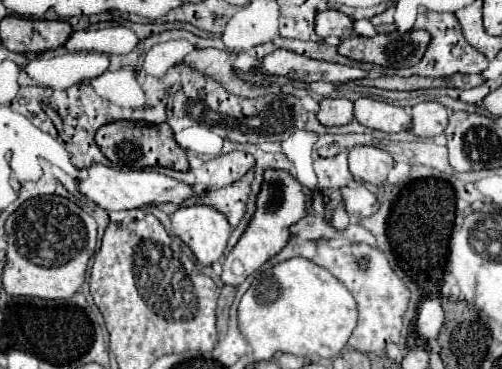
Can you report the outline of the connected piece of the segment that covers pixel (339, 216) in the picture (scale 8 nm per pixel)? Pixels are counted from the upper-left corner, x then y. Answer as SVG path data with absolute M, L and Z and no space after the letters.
M339 203L339 205L337 205L337 209L335 209L335 213L333 213L331 221L333 221L333 225L335 225L337 229L345 229L345 227L349 225L349 213L345 211L343 203Z

